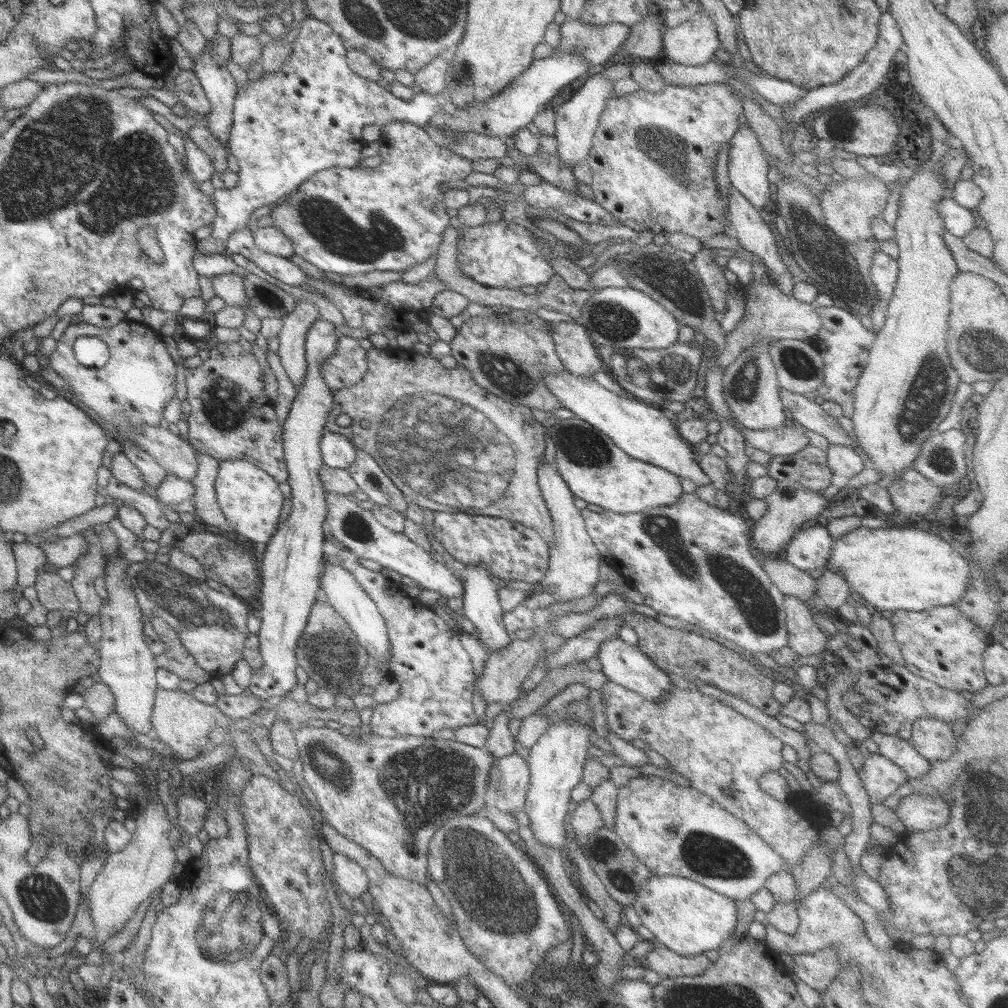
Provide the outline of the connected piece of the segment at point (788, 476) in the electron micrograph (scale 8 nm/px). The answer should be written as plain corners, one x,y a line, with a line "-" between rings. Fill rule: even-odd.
809,444
793,454
772,456
765,468
767,476
776,481
798,482
814,491
821,491
830,484
832,475
826,465
826,451

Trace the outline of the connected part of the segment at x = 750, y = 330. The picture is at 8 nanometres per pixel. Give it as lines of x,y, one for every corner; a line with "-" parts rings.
749,283
749,294
745,297
744,316
733,332
724,336
725,348
717,353
718,368
731,365
739,352
745,351
759,339
777,340
799,340
813,339
819,331
819,317
815,313
815,308
807,303
794,300
792,296
786,296
779,292
775,286
767,284

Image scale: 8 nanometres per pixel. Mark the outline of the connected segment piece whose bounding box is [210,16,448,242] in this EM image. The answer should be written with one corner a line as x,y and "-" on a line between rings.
308,16
307,18
299,21
298,32
299,35
290,46
291,50
288,57
275,72
268,72
267,74
262,73
261,77
257,81
251,82
248,80
246,86
239,88
236,91
234,103
232,104
231,128
228,129
227,152
236,158
239,170
237,170
236,173
237,182
233,188
216,189
213,191
211,197
212,203
214,204
215,214
211,222
210,236
218,239
218,241
221,240
226,242
227,237
233,231
248,226
247,222
253,210
257,210
257,208
261,208
261,206
267,206
267,204
276,203
280,199
290,195
299,186
299,184
305,182
310,176
313,176
315,172
331,167
353,168
359,166
360,150
365,144
365,142
361,140
361,131
369,128
378,129
380,125
386,125
391,122
408,122
409,124
421,127
437,112
436,109
438,109
438,107
442,106
444,108
448,108
446,92
444,91
436,94
435,96
425,92
420,94
415,93
413,97
405,101
394,97
388,90
381,88
381,86
378,86
375,82
365,80
357,76
347,66
345,60
346,48
343,46
342,40
332,31
332,28
327,26
324,22
319,22
319,20
315,20

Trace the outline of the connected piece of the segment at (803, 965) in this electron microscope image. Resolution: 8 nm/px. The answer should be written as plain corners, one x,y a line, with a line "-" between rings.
830,946
811,953
791,955
792,972
815,992
824,992
838,972
838,958

